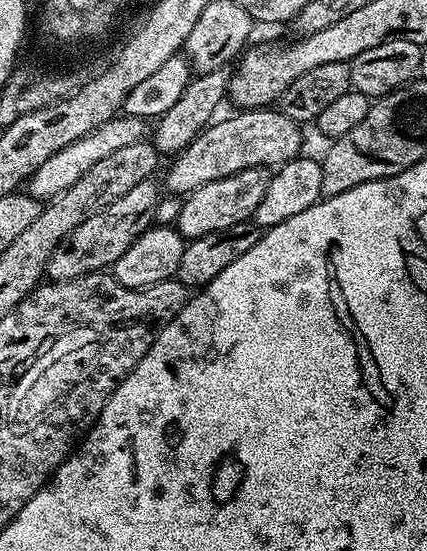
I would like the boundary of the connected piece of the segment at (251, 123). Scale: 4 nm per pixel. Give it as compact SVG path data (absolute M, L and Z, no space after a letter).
M279 108L245 109L233 114L233 117L228 117L225 121L217 120L202 130L194 143L190 143L190 147L186 147L173 160L176 162L168 171L168 185L166 181L169 194L187 195L206 183L214 183L214 179L241 173L243 169L279 167L301 156L301 126L281 113Z

